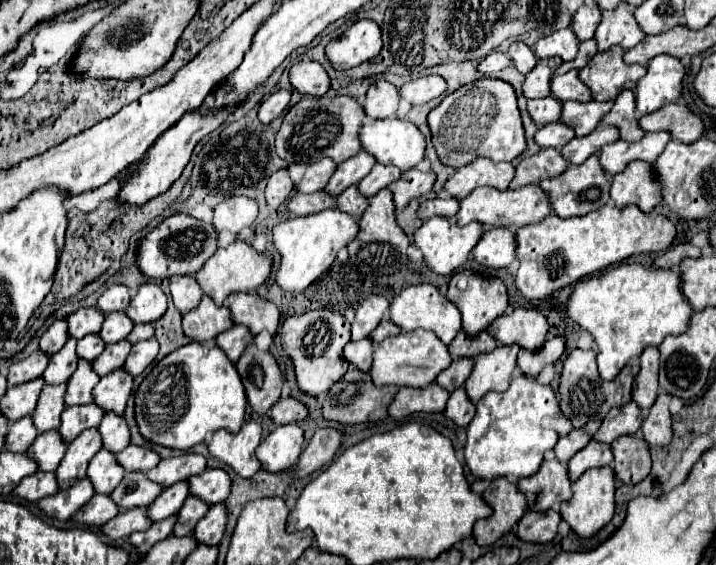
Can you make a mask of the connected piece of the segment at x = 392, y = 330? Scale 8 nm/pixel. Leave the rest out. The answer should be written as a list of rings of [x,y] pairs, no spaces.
[[[384,319],[384,321],[370,333],[370,339],[372,339],[374,343],[380,343],[380,341],[384,341],[386,337],[394,337],[394,335],[398,335],[398,333],[400,333],[400,327],[396,327],[392,321]]]

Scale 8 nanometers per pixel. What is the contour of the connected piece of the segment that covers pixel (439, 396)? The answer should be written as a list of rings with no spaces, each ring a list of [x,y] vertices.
[[[432,383],[430,387],[424,389],[412,389],[412,387],[402,387],[394,401],[388,407],[388,415],[396,421],[412,415],[412,413],[440,413],[444,411],[448,401],[448,395],[438,383]]]

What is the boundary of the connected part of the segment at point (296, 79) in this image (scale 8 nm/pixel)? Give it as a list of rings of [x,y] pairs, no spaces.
[[[300,61],[290,69],[290,85],[300,93],[322,97],[330,89],[330,79],[320,63]]]

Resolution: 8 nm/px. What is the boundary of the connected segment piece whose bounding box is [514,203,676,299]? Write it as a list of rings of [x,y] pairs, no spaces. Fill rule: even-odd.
[[[608,203],[584,217],[570,219],[560,219],[550,213],[540,223],[526,225],[516,231],[516,257],[520,267],[516,271],[514,285],[526,299],[544,299],[586,275],[624,261],[626,257],[664,251],[670,247],[674,237],[676,227],[670,219],[658,213],[642,213],[632,205],[618,209]]]

